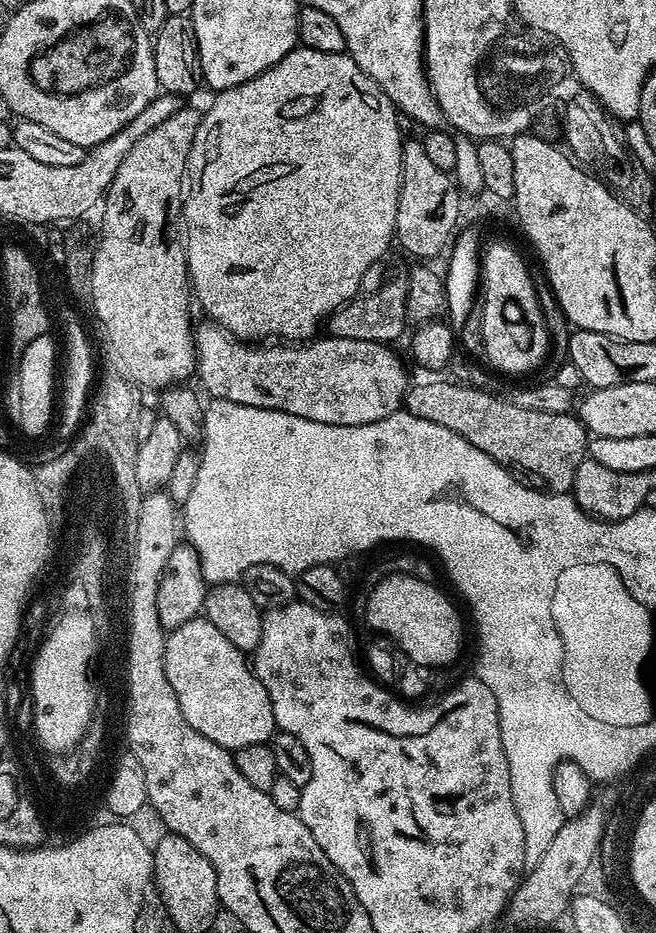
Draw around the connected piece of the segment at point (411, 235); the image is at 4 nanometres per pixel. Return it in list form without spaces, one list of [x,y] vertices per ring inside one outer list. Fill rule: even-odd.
[[[423,139],[404,140],[402,154],[402,178],[400,179],[400,198],[398,200],[398,218],[396,219],[397,245],[401,244],[412,256],[421,256],[421,261],[428,262],[431,256],[449,247],[456,223],[460,220],[460,199],[462,193],[455,179],[449,173],[438,170],[434,162],[426,155]]]

